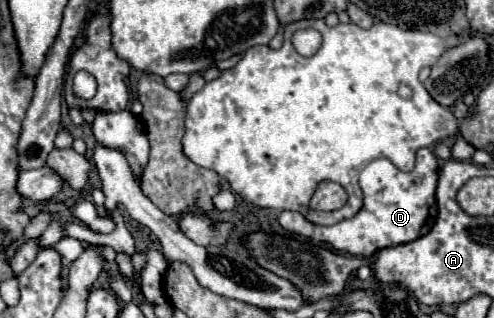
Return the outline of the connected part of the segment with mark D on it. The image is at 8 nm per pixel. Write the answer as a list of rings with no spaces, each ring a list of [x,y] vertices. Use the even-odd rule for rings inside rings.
[[[427,147],[417,149],[415,169],[409,173],[399,171],[389,159],[373,159],[365,165],[365,169],[359,175],[359,185],[363,191],[363,207],[355,217],[343,219],[341,223],[335,223],[331,227],[321,227],[309,223],[297,211],[283,211],[279,215],[279,223],[283,229],[291,233],[309,237],[313,241],[329,243],[337,251],[345,251],[355,257],[357,255],[371,257],[379,249],[411,243],[423,237],[433,227],[437,217],[437,203],[435,203],[437,169],[439,169],[437,157]]]

